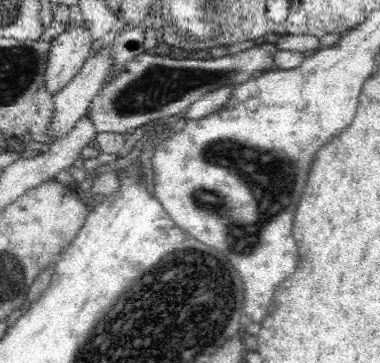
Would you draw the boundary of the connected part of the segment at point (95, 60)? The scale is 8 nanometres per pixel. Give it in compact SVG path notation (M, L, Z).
M107 47L98 55L91 54L80 72L53 96L54 118L50 123L52 137L62 139L74 129L81 117L86 117L89 105L104 84L110 68L111 49Z

